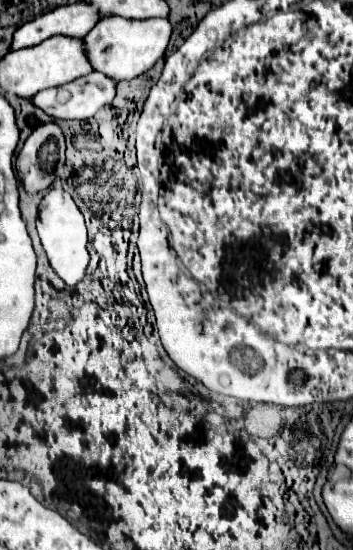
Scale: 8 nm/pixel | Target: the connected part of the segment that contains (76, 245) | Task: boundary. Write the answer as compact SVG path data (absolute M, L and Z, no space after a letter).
M52 188L42 198L42 202L38 206L36 228L38 228L38 234L42 238L42 246L46 250L50 266L66 282L66 286L74 288L86 276L86 268L90 264L90 252L88 252L88 232L86 232L84 216L66 190Z

